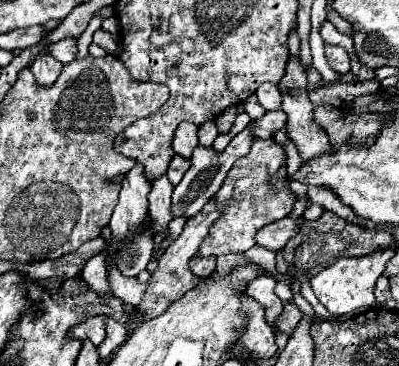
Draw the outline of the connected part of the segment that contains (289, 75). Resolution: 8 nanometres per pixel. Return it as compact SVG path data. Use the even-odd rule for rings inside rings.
M289 56L287 66L285 66L285 76L281 78L281 82L277 84L283 96L283 104L281 110L287 112L289 120L287 120L287 136L295 142L299 156L303 162L319 158L321 154L329 154L331 152L331 144L329 138L325 134L325 130L313 120L313 104L309 100L309 90L307 90L307 72L301 64L301 60L297 56Z

